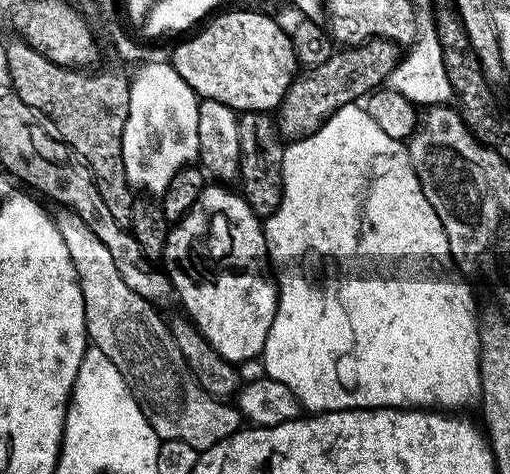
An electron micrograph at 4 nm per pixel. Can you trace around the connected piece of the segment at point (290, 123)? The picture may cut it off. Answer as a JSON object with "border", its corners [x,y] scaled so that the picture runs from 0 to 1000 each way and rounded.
{"border":[[[729,80],[651,108],[645,131],[629,131],[629,139],[594,143],[567,181],[543,230],[549,289],[563,300],[598,291],[629,274],[635,257],[661,241],[669,224],[710,213],[737,186],[753,184],[765,171],[759,167],[765,165],[767,150],[782,135],[782,110],[784,95],[769,84]]]}

